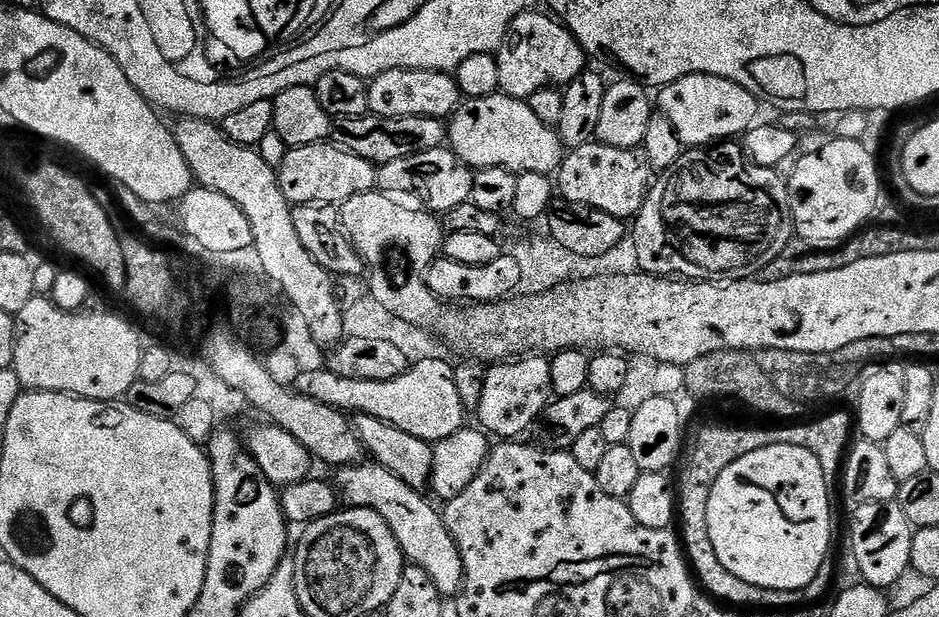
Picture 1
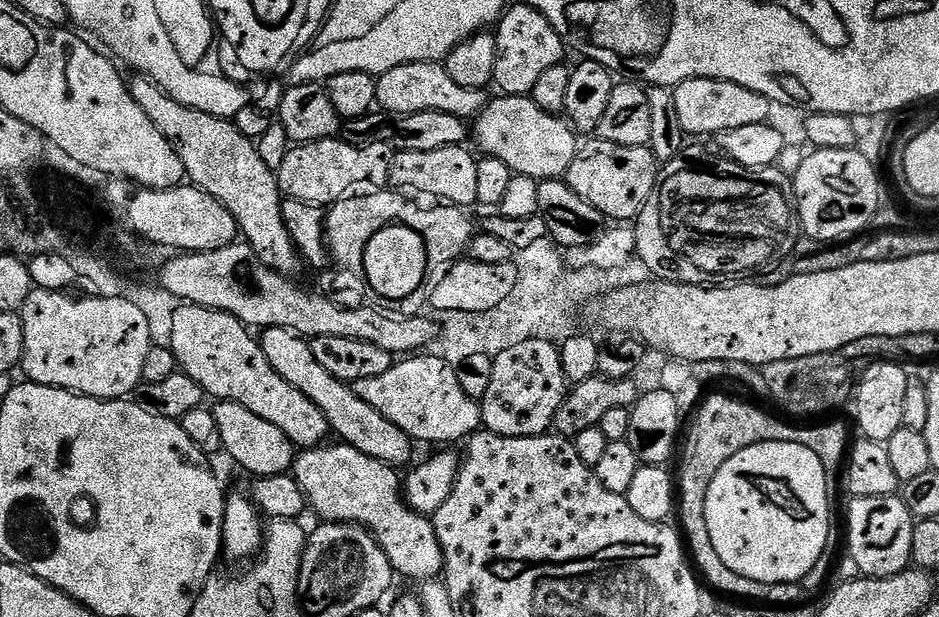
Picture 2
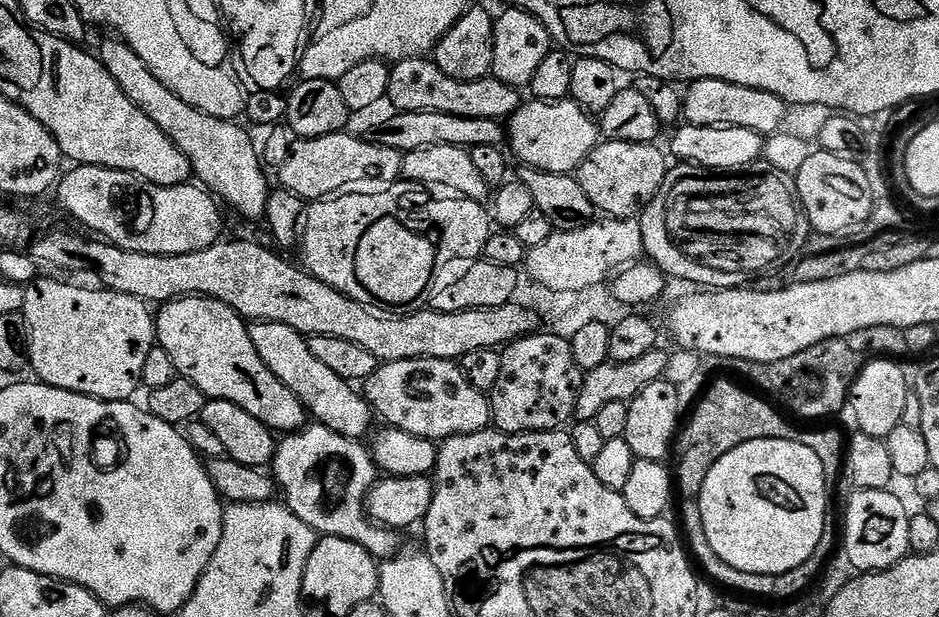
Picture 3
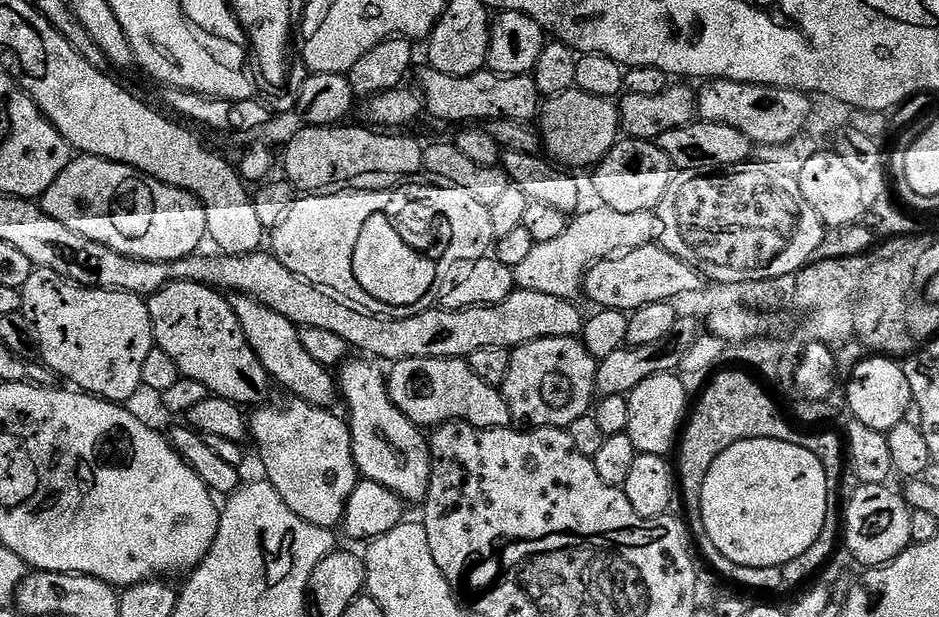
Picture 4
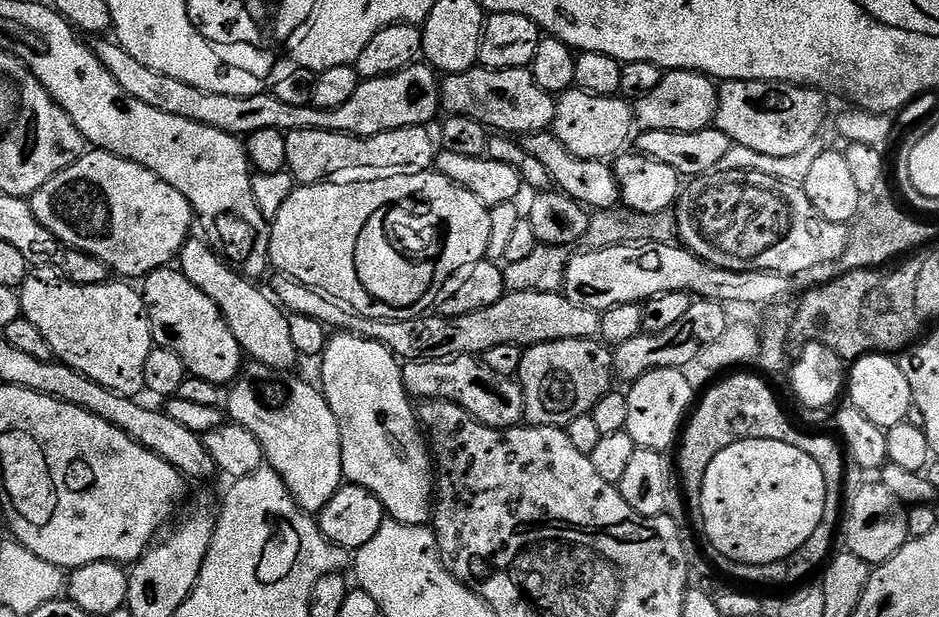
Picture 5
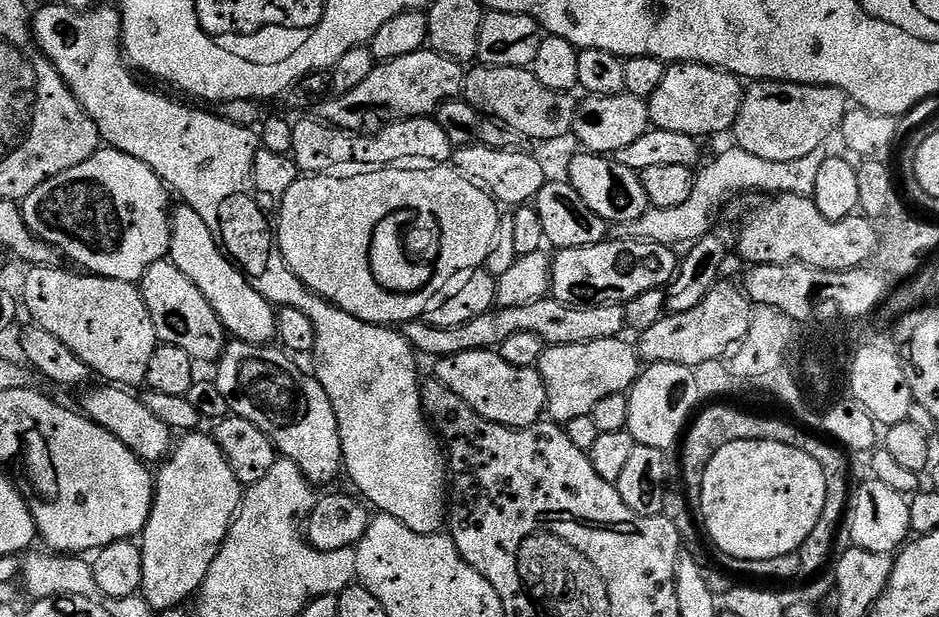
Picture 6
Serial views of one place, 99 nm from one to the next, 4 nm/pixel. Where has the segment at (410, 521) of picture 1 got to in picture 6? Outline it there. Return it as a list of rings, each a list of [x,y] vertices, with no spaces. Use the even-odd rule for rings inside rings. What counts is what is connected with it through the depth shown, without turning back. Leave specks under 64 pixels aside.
[[[233,339],[225,343],[224,352],[215,365],[214,379],[218,390],[222,390],[222,398],[226,398],[231,415],[246,418],[246,422],[254,422],[254,426],[258,426],[258,430],[270,438],[277,453],[298,466],[309,484],[328,484],[339,472],[341,475],[344,462],[338,418],[334,414],[334,406],[330,406],[330,398],[326,398],[326,390],[322,390],[315,375],[308,373],[307,376],[291,359],[295,360],[283,347],[247,344]]]

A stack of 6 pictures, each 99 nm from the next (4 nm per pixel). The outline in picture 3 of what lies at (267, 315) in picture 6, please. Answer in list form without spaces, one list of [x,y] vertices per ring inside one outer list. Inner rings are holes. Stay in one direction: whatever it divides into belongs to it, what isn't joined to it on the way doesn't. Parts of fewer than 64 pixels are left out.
[[[256,322],[249,327],[248,333],[262,362],[266,362],[274,375],[300,399],[315,423],[351,440],[365,439],[364,435],[367,434],[372,420],[374,421],[374,413],[368,401],[357,389],[356,392],[352,389],[355,387],[349,381],[338,378],[334,370],[329,370],[324,363],[318,362],[318,358],[314,358],[314,354],[310,354],[308,341],[301,332],[290,330],[290,326]]]

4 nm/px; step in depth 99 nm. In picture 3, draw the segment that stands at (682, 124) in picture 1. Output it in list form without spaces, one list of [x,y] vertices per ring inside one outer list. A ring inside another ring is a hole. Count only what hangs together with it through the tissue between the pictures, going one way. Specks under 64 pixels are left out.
[[[694,80],[687,88],[682,96],[682,116],[689,124],[711,128],[745,128],[759,132],[765,138],[783,129],[789,105],[766,90],[738,86],[725,80]]]

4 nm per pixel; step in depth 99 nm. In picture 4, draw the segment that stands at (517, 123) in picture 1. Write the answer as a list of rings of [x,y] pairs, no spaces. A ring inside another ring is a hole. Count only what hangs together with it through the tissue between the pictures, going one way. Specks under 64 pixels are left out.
[[[575,87],[569,92],[563,92],[557,96],[545,99],[538,113],[538,127],[542,148],[545,153],[549,152],[551,159],[557,165],[569,164],[572,168],[588,168],[599,164],[600,159],[613,148],[617,140],[621,139],[620,109],[613,101],[603,100],[594,94],[586,94]]]

